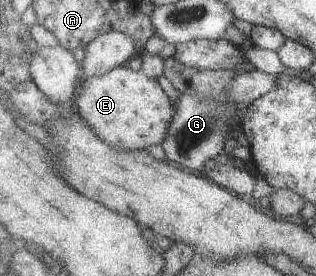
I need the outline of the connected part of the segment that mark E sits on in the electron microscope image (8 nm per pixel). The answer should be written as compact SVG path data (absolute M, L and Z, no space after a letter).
M124 66L118 67L102 77L83 79L82 86L76 95L78 112L87 120L103 141L120 150L146 150L152 145L162 145L169 135L169 128L177 113L175 105L170 103L170 97L160 87L160 83L148 77L142 71L132 71Z

